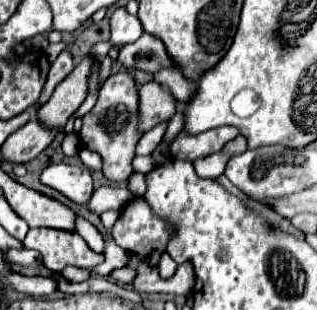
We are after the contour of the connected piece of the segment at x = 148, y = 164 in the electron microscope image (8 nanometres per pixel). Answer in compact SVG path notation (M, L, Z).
M151 155L148 156L136 156L132 161L132 166L136 169L136 172L146 174L149 171L152 171L155 167L158 166L157 163L153 160Z

